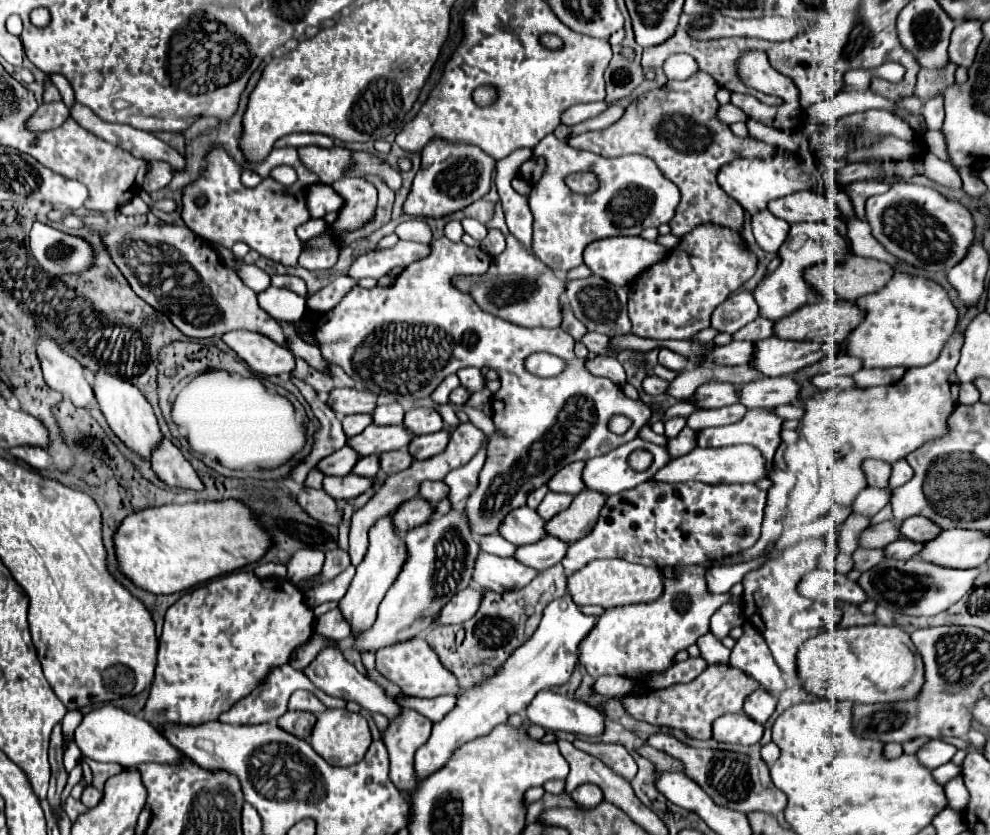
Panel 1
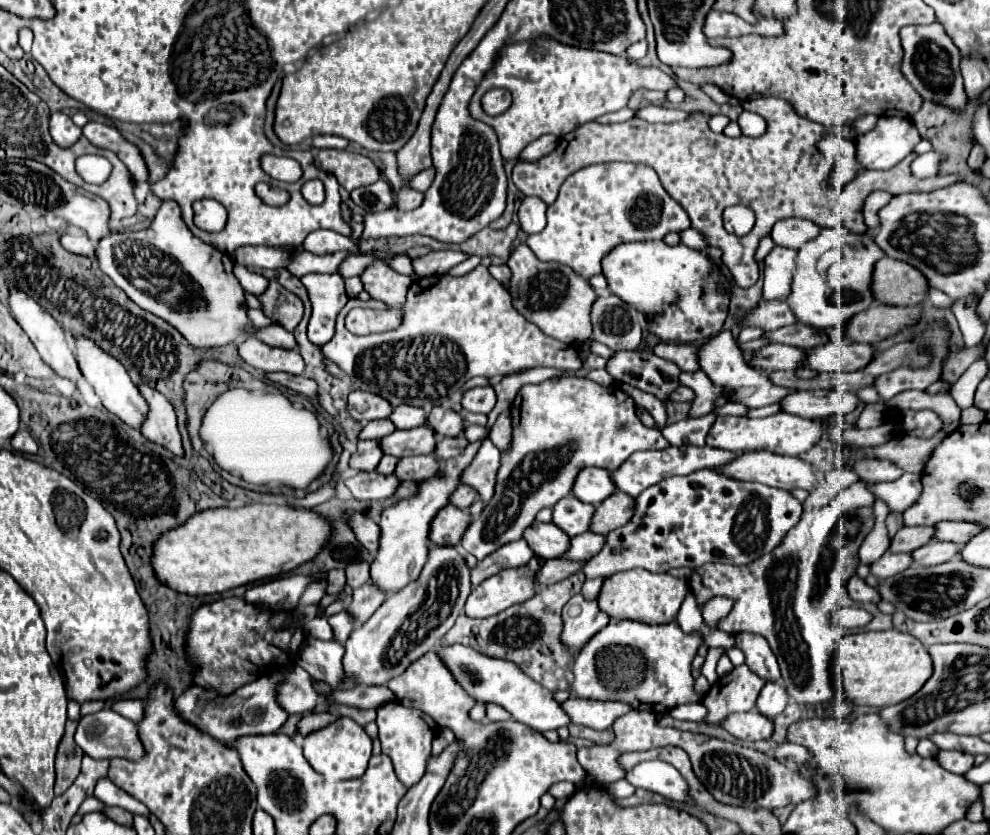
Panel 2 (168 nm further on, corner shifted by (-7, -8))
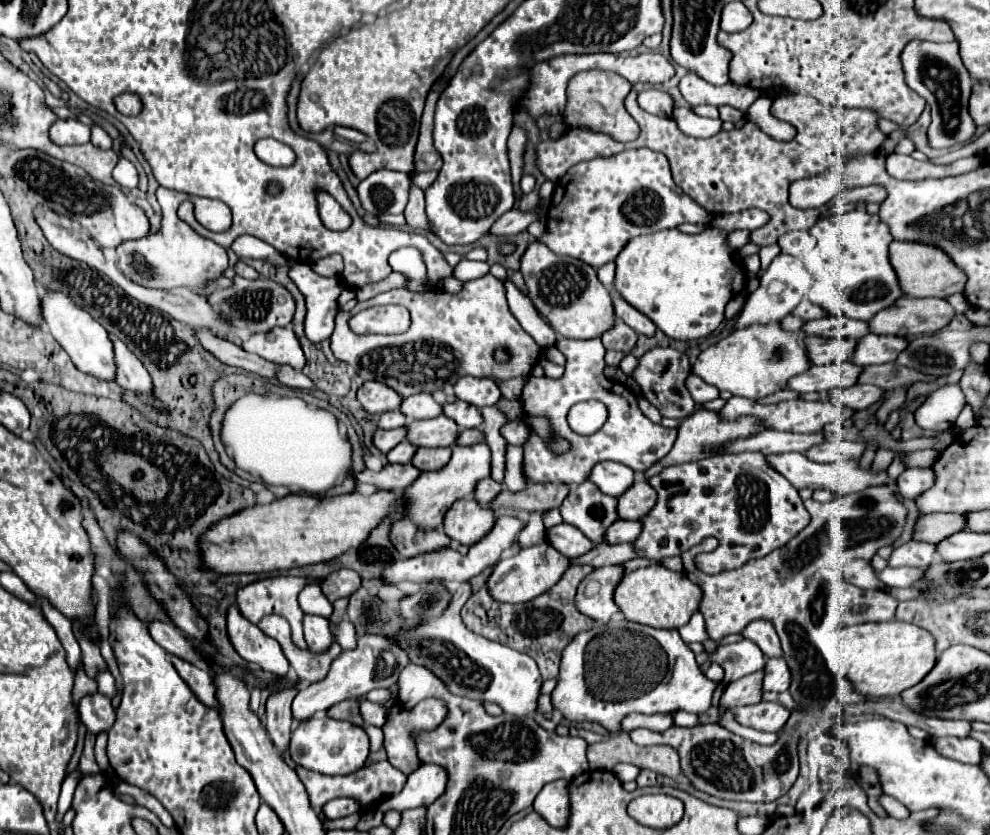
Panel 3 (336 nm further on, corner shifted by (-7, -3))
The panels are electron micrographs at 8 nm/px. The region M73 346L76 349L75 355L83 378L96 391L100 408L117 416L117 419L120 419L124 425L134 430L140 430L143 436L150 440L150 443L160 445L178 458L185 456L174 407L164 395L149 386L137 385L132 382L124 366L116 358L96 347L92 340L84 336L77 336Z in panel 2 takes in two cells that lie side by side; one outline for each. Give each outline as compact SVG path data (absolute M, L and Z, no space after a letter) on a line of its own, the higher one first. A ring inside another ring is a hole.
M84 336L75 337L73 346L76 349L75 355L83 378L96 391L100 408L113 416L117 416L117 419L120 419L124 425L141 431L144 422L147 421L148 401L140 392L139 385L132 382L124 366Z
M139 385L139 390L147 399L149 407L147 421L141 429L143 436L150 440L150 443L160 445L178 458L185 456L174 407L164 395L149 386Z

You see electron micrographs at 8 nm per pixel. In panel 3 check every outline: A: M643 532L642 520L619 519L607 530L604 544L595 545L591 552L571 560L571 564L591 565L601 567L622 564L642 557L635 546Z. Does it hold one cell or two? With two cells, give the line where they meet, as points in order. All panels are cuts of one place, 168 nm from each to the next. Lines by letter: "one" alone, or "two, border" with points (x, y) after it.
A: two, border (605, 542), (620, 542), (634, 542)

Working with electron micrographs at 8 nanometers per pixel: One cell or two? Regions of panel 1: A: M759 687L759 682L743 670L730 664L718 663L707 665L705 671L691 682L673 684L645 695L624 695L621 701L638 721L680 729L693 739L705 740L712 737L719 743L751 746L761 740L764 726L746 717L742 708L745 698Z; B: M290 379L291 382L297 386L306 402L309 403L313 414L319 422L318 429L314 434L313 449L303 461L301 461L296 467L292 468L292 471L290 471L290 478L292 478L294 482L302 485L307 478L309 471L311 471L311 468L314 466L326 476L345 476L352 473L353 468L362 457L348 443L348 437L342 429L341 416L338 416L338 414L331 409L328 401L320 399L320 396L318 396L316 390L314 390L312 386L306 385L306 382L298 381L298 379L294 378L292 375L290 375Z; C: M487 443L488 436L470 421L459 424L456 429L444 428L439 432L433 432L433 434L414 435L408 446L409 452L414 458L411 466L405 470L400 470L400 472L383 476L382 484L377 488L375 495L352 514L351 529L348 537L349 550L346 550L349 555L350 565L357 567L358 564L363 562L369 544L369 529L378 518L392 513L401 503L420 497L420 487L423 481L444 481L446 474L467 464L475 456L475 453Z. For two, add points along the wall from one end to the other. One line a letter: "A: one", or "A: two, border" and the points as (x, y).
A: two, border (741, 711), (720, 715), (711, 725), (712, 736)
B: two, border (347, 443), (326, 455), (317, 466)
C: two, border (451, 430), (446, 446), (440, 452), (424, 459), (414, 460)

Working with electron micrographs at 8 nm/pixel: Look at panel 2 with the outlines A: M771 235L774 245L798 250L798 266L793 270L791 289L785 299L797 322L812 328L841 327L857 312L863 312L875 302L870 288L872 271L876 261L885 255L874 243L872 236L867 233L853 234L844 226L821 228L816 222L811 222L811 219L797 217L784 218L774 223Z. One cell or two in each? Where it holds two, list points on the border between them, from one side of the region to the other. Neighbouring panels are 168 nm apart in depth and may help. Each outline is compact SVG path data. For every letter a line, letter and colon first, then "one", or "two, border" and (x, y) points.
A: two, border (821, 228), (814, 237), (809, 238), (797, 249)

